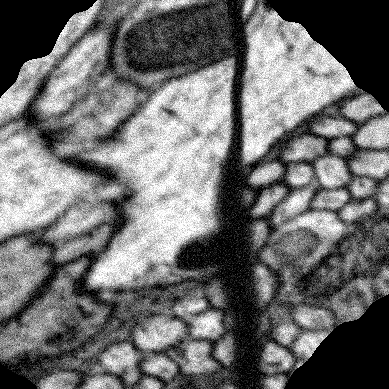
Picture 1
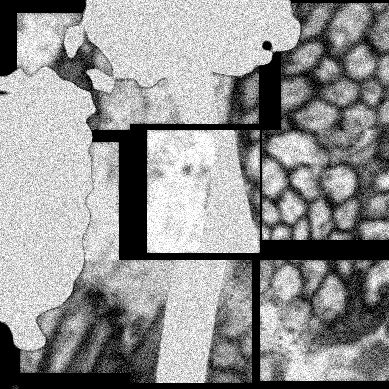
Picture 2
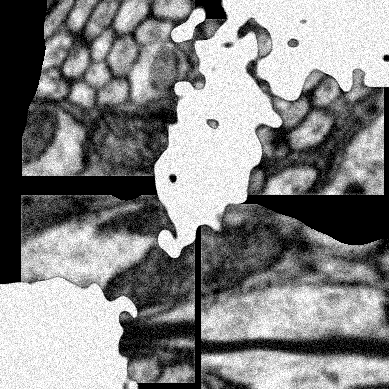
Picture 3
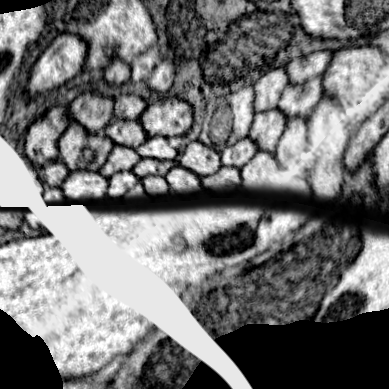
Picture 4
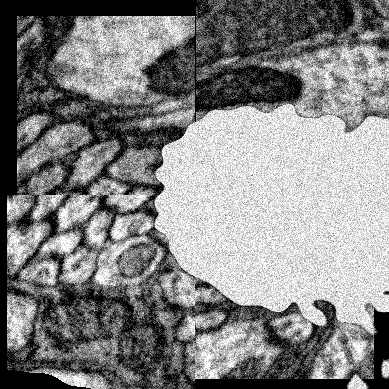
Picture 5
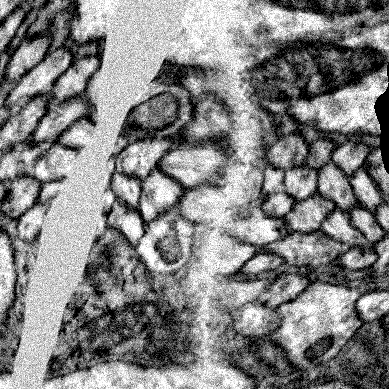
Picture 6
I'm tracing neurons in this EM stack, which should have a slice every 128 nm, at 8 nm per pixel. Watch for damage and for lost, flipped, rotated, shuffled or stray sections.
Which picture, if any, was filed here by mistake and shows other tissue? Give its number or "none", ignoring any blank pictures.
none

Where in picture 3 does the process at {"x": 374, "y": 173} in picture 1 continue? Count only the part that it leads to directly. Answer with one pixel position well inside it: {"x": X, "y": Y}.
{"x": 78, "y": 59}

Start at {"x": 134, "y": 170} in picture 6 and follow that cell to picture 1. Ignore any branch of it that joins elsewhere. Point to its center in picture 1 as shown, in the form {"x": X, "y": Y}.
{"x": 300, "y": 176}

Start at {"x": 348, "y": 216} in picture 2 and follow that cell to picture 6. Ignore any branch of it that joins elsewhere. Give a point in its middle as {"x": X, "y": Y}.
{"x": 265, "y": 261}

